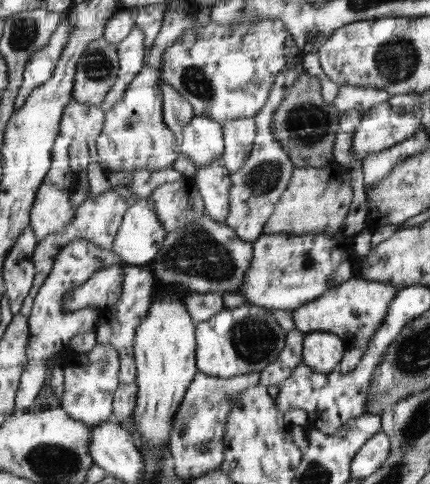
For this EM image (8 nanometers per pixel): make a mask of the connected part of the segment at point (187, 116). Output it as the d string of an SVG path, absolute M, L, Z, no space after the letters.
M160 80L158 88L160 88L163 98L164 125L168 126L168 129L172 130L177 138L180 138L184 128L187 128L195 117L192 104L163 80Z

